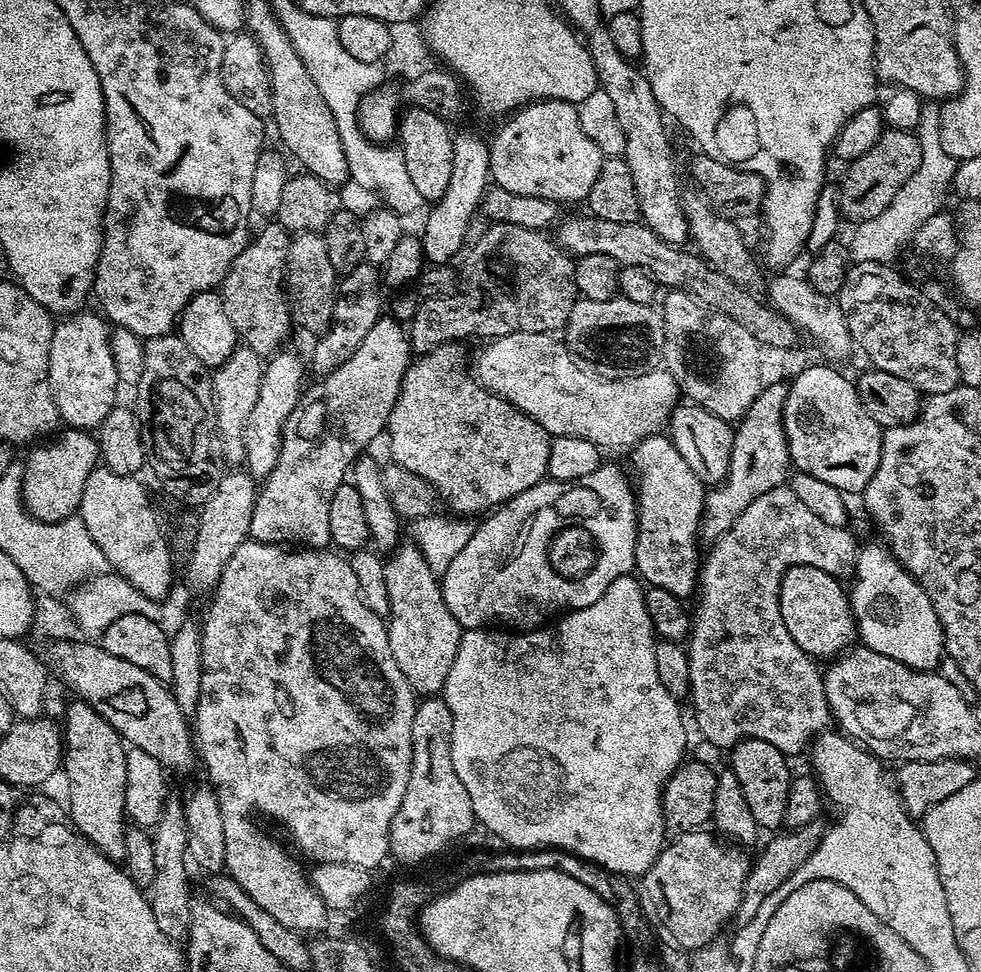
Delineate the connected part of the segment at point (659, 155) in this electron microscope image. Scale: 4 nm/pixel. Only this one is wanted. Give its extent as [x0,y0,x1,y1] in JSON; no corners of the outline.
[586,27,689,245]

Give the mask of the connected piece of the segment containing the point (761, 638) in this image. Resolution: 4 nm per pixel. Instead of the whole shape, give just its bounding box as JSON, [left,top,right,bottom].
[687,486,858,758]

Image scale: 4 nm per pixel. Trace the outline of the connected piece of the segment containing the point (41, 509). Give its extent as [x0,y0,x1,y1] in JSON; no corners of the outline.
[22,427,99,523]

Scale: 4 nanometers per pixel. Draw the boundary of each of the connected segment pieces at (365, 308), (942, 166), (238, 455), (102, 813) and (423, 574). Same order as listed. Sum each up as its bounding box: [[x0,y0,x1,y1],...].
[[311,262,386,374],[848,158,954,263],[211,346,265,465],[62,699,126,862],[384,543,462,697]]

